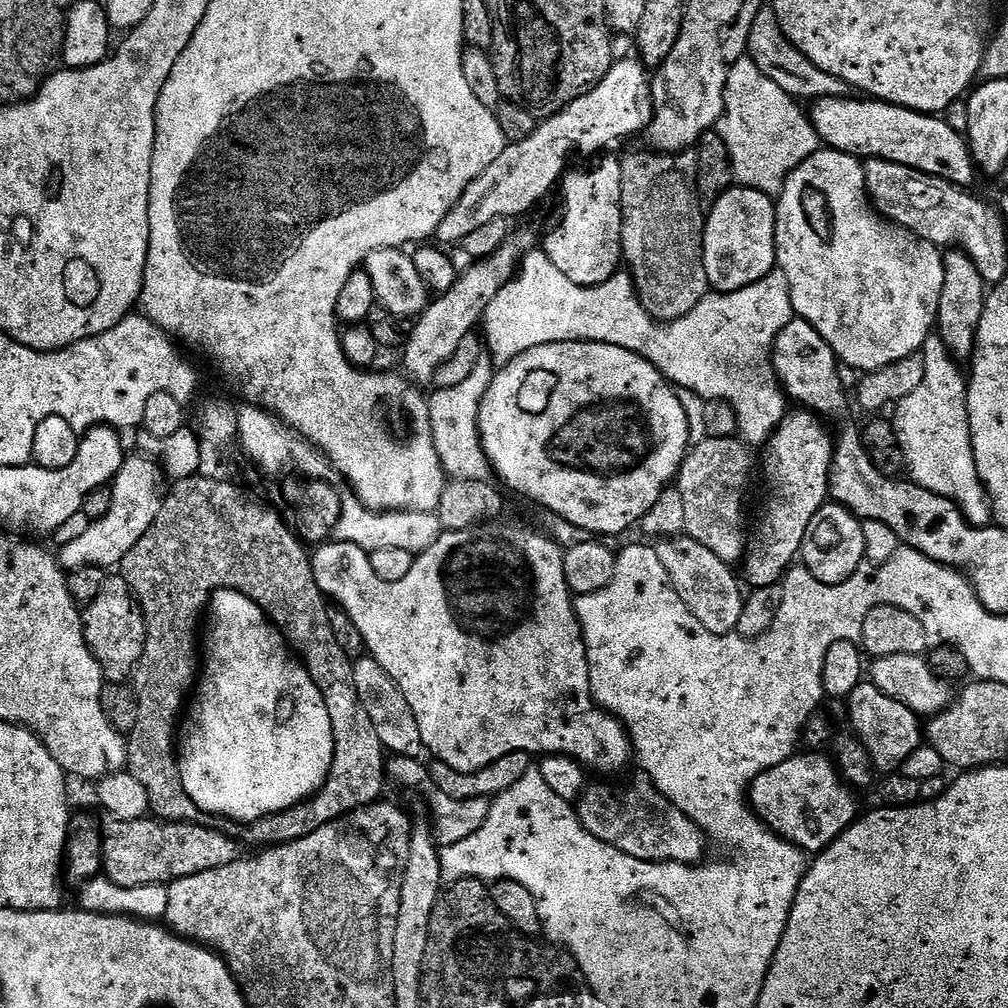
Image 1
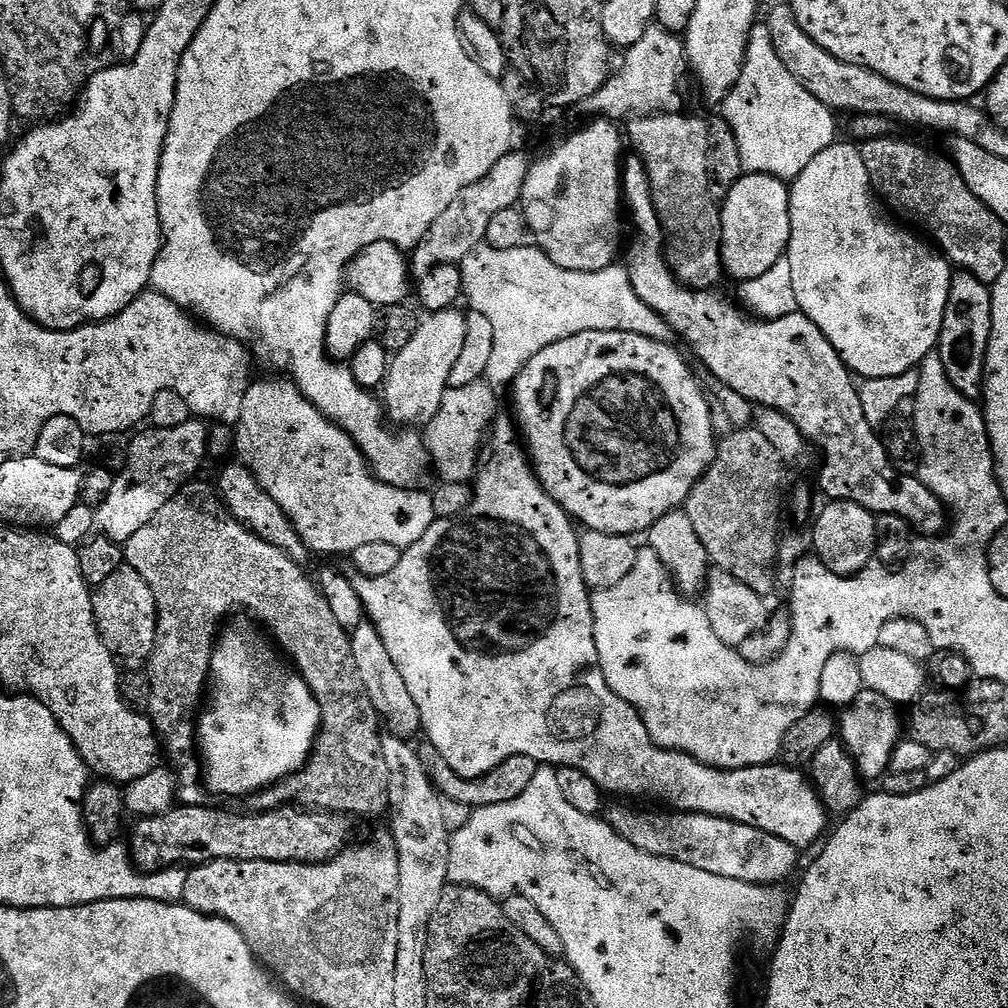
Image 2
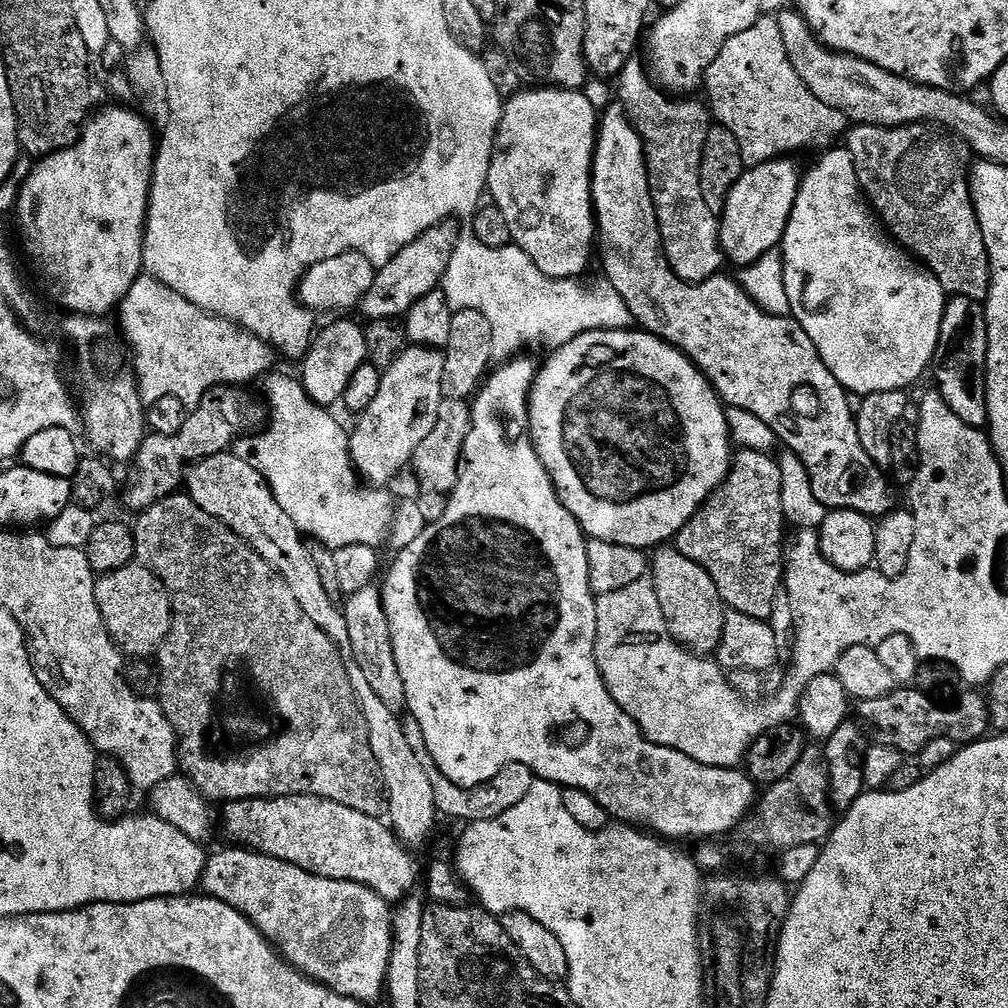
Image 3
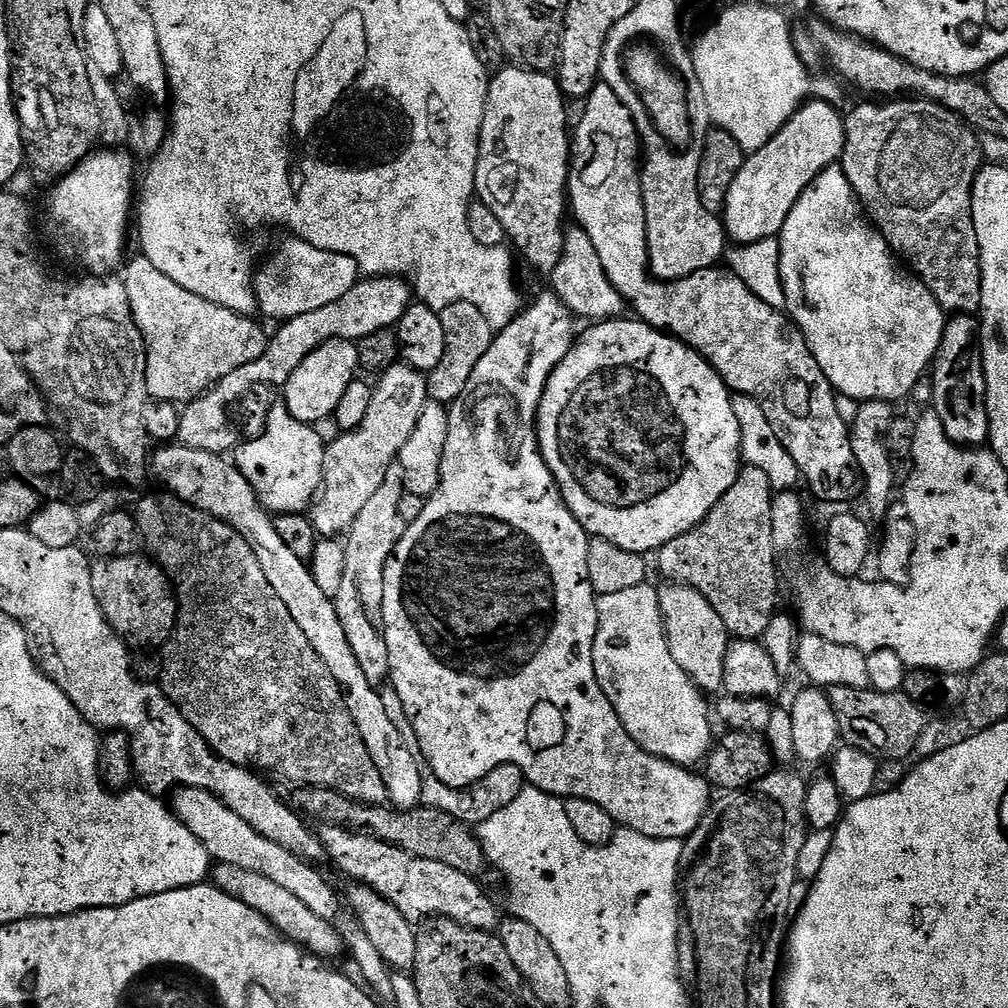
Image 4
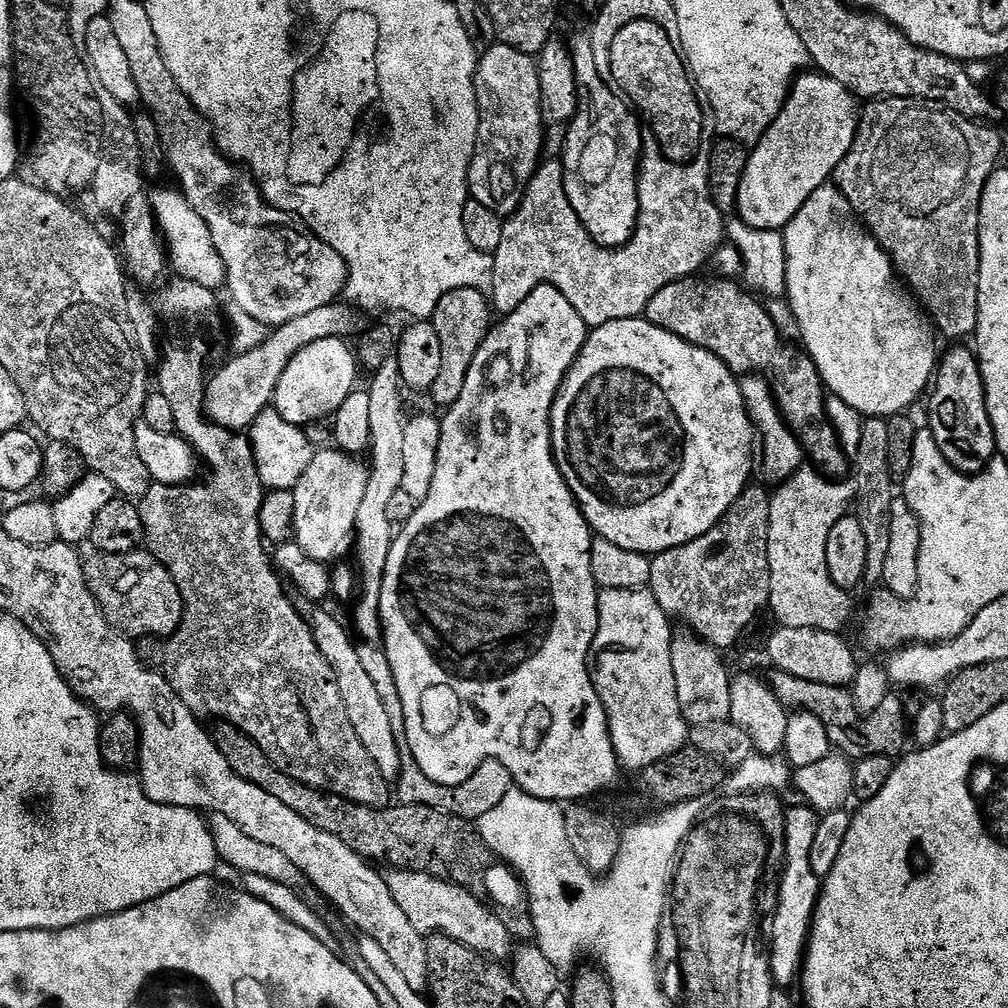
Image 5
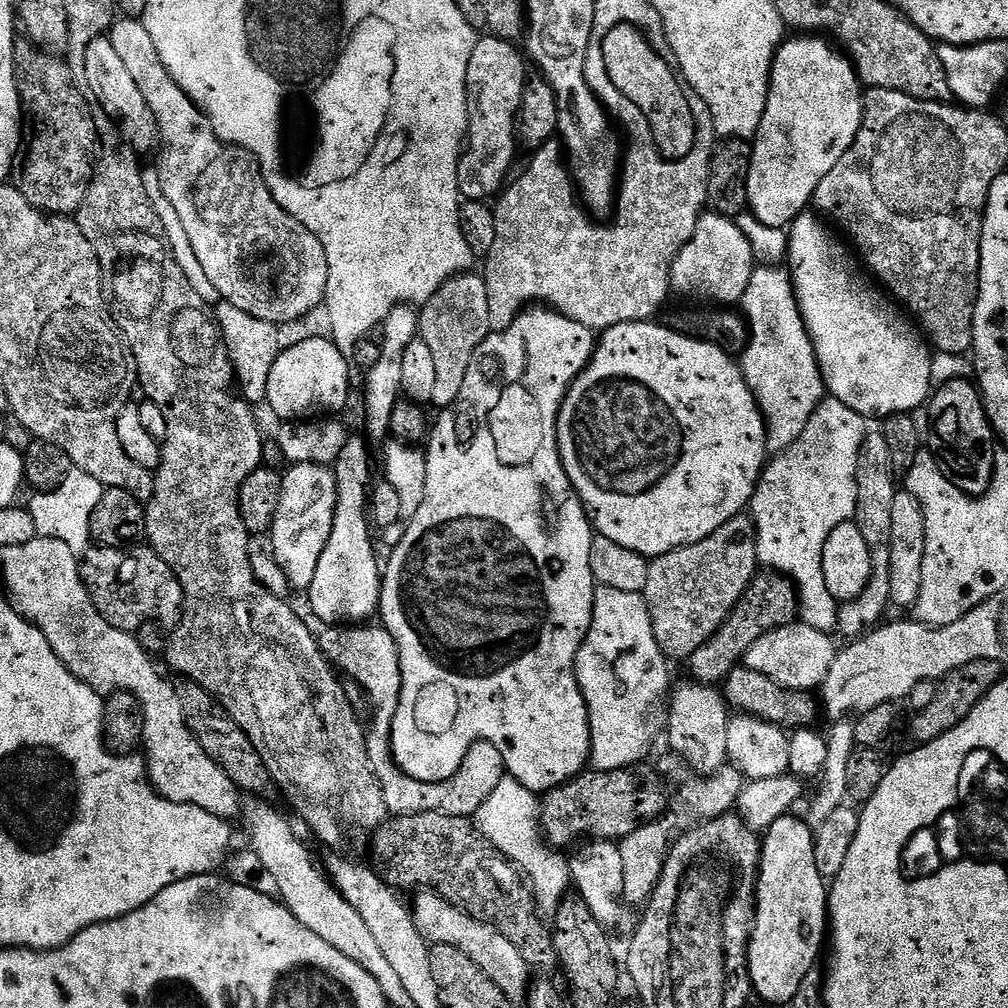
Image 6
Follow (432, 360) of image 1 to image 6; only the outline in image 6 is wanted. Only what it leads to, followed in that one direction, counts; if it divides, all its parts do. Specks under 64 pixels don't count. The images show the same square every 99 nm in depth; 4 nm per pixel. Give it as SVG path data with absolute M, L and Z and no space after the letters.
M292 464L282 476L282 498L270 533L270 551L282 566L293 589L307 590L334 526L336 486L331 467L323 464Z

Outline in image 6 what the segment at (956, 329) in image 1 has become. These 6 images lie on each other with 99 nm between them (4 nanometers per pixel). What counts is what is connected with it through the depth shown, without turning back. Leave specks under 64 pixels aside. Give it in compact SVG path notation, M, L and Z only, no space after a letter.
M971 379L945 384L931 397L927 412L933 420L930 451L946 478L968 496L984 496L992 485L998 444L979 387Z

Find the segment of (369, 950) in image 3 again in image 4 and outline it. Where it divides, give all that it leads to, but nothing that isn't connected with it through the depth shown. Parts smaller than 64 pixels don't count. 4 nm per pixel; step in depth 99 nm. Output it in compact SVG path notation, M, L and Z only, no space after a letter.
M216 864L214 883L226 894L258 910L258 914L265 916L278 932L283 932L287 939L300 945L305 952L321 958L332 958L328 956L336 956L342 952L342 941L336 929L322 918L318 918L318 914L314 914L310 906L306 906L301 899L290 894L290 890L278 886L278 882L272 882L270 878L264 878L262 874L254 874L251 870L242 870L242 866Z

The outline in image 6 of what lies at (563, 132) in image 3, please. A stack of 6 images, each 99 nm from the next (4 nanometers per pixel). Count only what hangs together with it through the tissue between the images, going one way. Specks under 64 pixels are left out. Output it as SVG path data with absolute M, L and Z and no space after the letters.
M484 34L477 39L474 54L470 54L466 70L466 143L456 164L456 187L464 200L487 201L487 196L495 197L509 179L508 171L516 156L514 135L526 83L526 60L516 47L513 41Z

